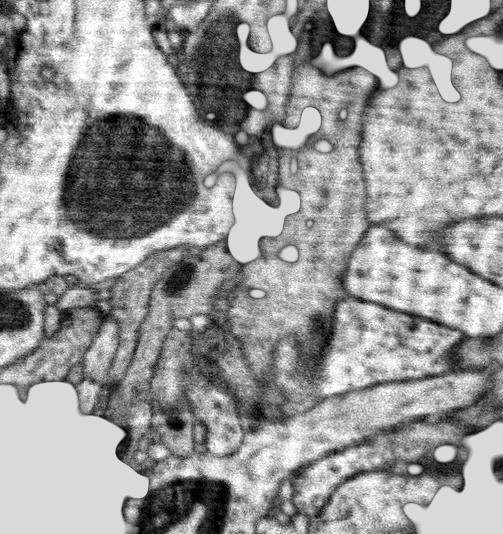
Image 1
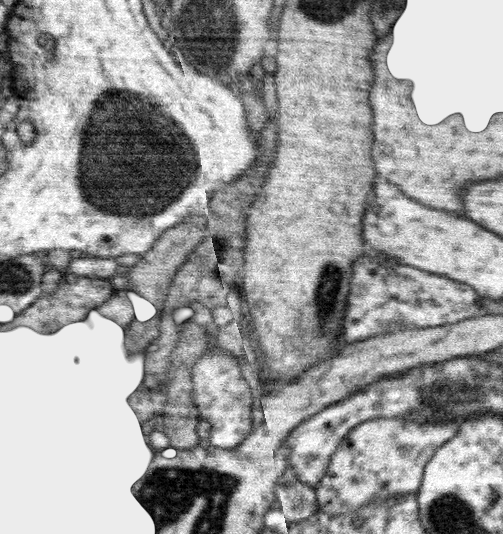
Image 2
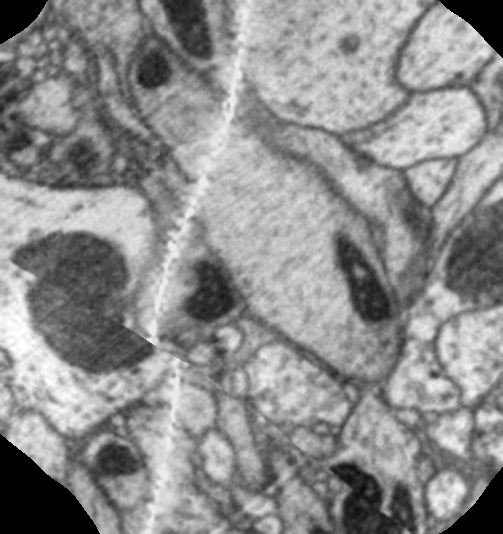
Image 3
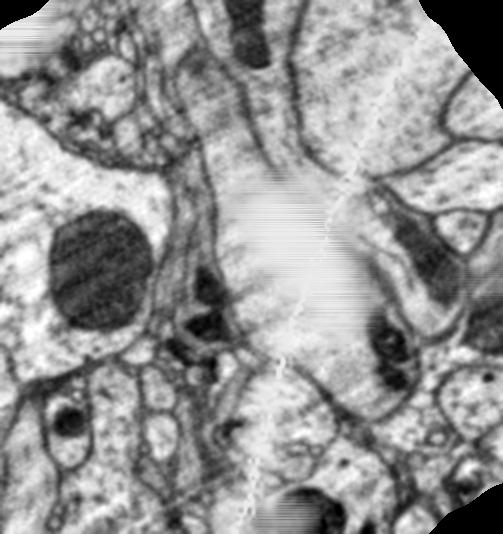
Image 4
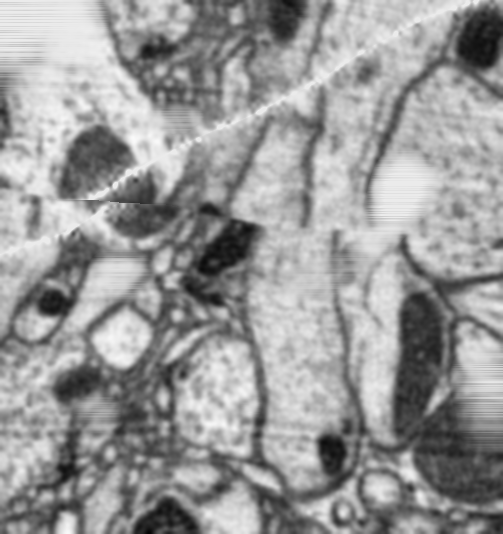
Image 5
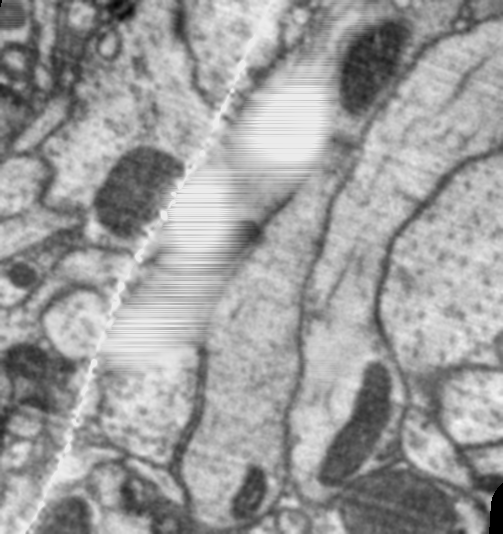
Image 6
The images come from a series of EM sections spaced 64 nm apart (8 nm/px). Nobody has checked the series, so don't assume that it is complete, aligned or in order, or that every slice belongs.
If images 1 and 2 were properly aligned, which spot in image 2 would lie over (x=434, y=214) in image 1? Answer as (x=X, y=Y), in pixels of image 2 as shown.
(x=442, y=170)

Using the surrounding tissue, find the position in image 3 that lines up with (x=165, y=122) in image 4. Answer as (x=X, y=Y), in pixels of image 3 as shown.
(x=126, y=134)

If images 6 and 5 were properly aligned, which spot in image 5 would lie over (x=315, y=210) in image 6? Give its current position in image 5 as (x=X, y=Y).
(x=284, y=167)

